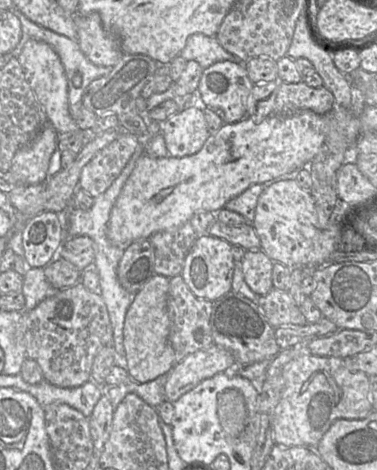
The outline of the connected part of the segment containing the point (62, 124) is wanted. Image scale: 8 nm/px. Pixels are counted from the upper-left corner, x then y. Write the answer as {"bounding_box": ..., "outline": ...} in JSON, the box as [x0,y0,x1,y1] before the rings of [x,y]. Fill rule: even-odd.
{"bounding_box":[17,39,79,135],"outline":[[[29,39],[17,57],[22,66],[26,81],[41,104],[48,121],[59,135],[79,130],[69,113],[67,79],[64,67],[55,50],[47,43]]]}

